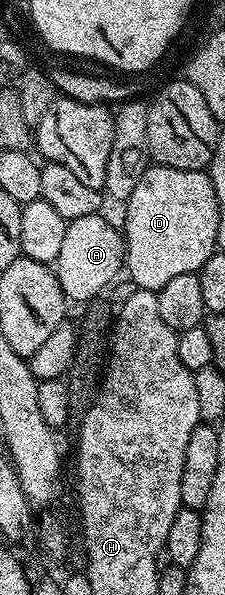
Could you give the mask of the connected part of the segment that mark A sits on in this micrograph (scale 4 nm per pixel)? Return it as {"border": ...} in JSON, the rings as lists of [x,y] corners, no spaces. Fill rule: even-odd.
{"border":[[[100,212],[66,222],[61,241],[61,249],[56,254],[54,270],[62,291],[70,302],[89,303],[122,270],[125,263],[125,239]]]}

